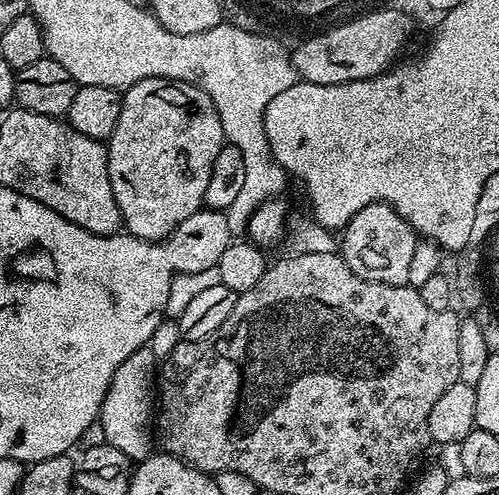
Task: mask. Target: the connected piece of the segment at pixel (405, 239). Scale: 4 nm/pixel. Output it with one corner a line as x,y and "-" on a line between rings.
371,202
344,227
338,242
338,253
346,260
354,276
362,276
362,280
374,280
378,284
403,286
409,275
410,260
413,259
417,241
418,235
412,225
398,216
393,206
385,202

